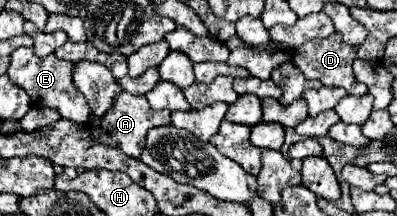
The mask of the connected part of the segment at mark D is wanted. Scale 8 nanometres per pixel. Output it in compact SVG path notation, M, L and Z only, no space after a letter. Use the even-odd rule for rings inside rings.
M334 32L332 36L322 38L322 40L308 40L292 52L292 62L300 68L300 72L306 78L316 78L324 86L342 86L352 96L364 96L368 92L368 88L364 84L360 84L352 74L354 58L356 58L356 48L344 44L338 32Z

